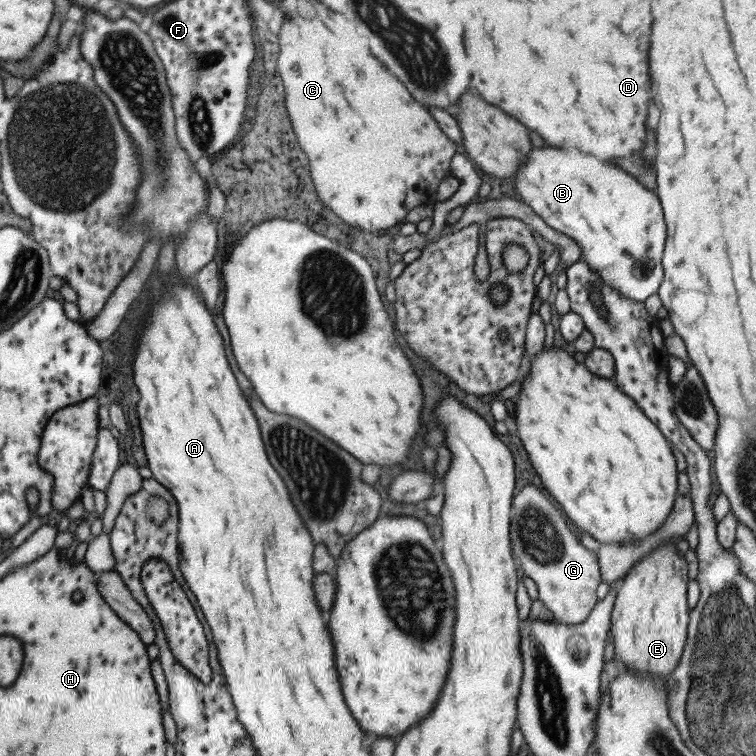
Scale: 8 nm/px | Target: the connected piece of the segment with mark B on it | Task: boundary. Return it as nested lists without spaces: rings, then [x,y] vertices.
[[[545,144],[545,147],[532,147],[527,157],[523,160],[522,168],[512,177],[514,192],[517,198],[523,203],[526,203],[544,222],[552,229],[558,232],[563,232],[568,238],[578,242],[582,251],[581,259],[584,259],[597,276],[597,281],[605,287],[604,284],[610,284],[610,288],[617,290],[622,298],[634,300],[644,304],[646,299],[652,294],[657,294],[659,286],[663,281],[662,257],[667,237],[667,226],[664,220],[663,208],[659,201],[655,190],[649,190],[642,185],[636,177],[630,176],[628,172],[624,172],[619,166],[608,164],[604,160],[599,160],[596,156],[590,156],[590,153],[584,153],[578,149],[561,149],[552,145]]]

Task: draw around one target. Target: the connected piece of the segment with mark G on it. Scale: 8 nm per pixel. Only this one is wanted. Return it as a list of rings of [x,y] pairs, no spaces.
[[[523,486],[512,499],[509,536],[513,556],[524,575],[537,584],[539,599],[553,612],[556,622],[577,625],[588,618],[597,603],[600,565],[597,554],[585,548],[580,536],[568,528],[557,506],[556,500],[552,502],[536,486]]]

